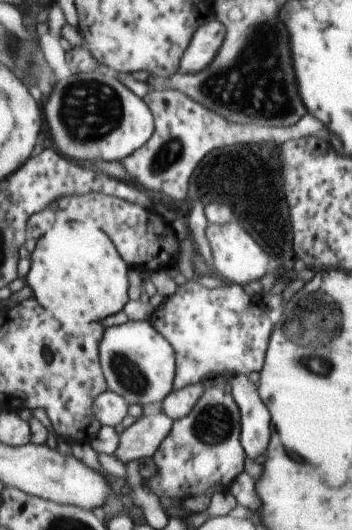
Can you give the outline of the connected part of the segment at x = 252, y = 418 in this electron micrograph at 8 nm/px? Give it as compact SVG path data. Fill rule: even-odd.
M239 374L229 377L230 393L235 398L235 404L239 408L239 441L242 443L244 453L250 459L264 453L270 429L268 429L268 411L264 403L258 399L257 387L247 377Z

